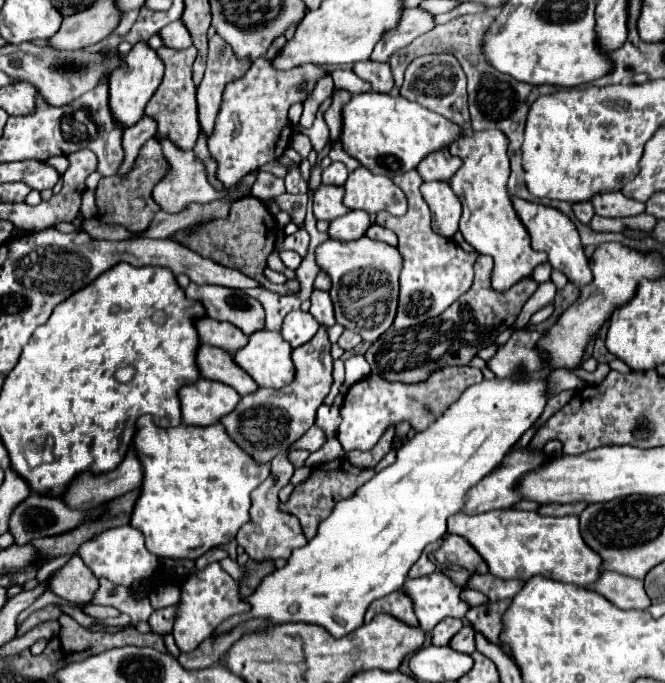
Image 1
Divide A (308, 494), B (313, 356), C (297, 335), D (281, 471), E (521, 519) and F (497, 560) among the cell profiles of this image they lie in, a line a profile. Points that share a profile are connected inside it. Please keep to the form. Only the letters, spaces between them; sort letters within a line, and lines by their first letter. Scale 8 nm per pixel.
A
B
C
D
E F

